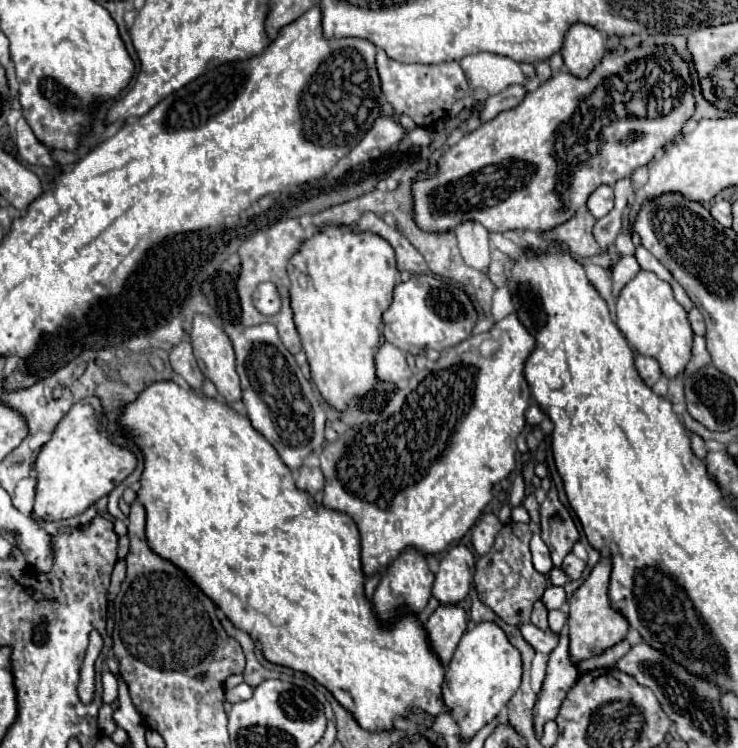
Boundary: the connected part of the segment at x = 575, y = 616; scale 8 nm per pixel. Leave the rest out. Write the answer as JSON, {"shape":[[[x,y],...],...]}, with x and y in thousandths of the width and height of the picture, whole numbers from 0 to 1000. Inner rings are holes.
{"shape":[[[813,747],[813,753],[802,761],[799,771],[780,787],[772,801],[772,884],[780,889],[802,876],[813,876],[821,868],[840,860],[851,846],[851,830],[827,811],[824,803],[824,774],[827,774],[827,747]]]}

